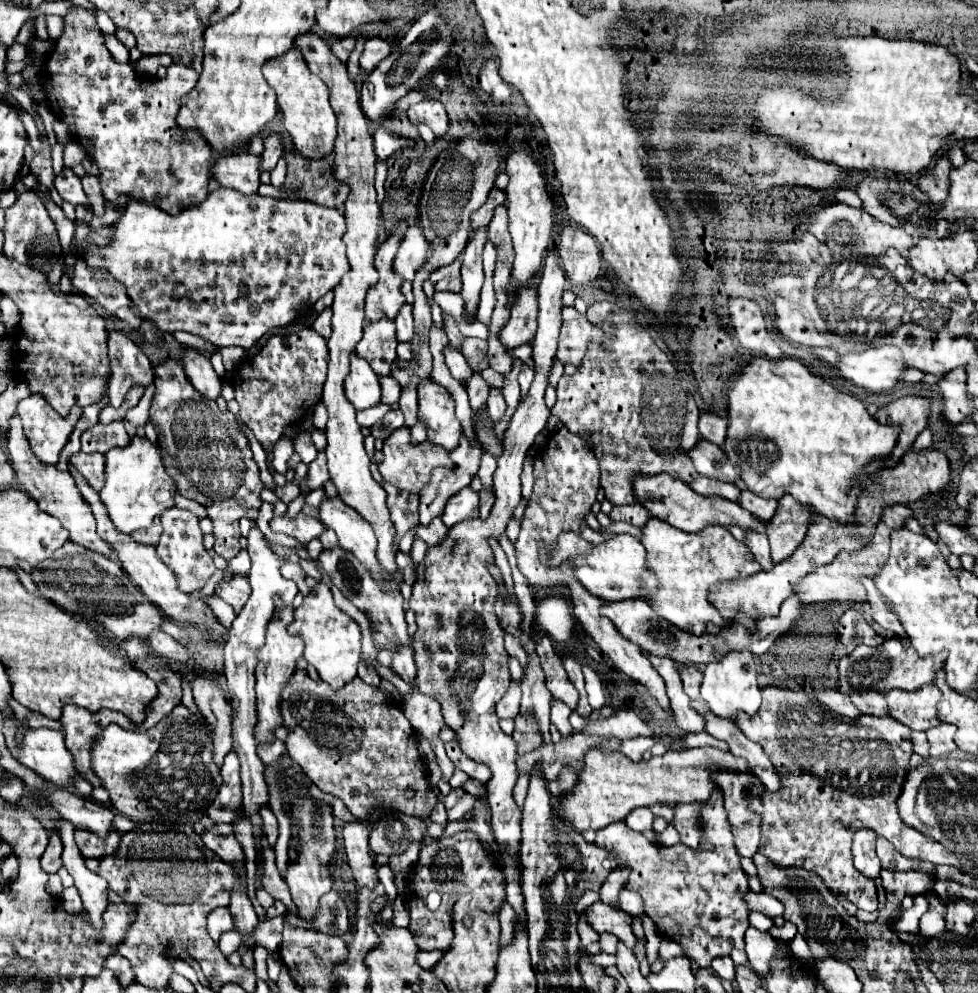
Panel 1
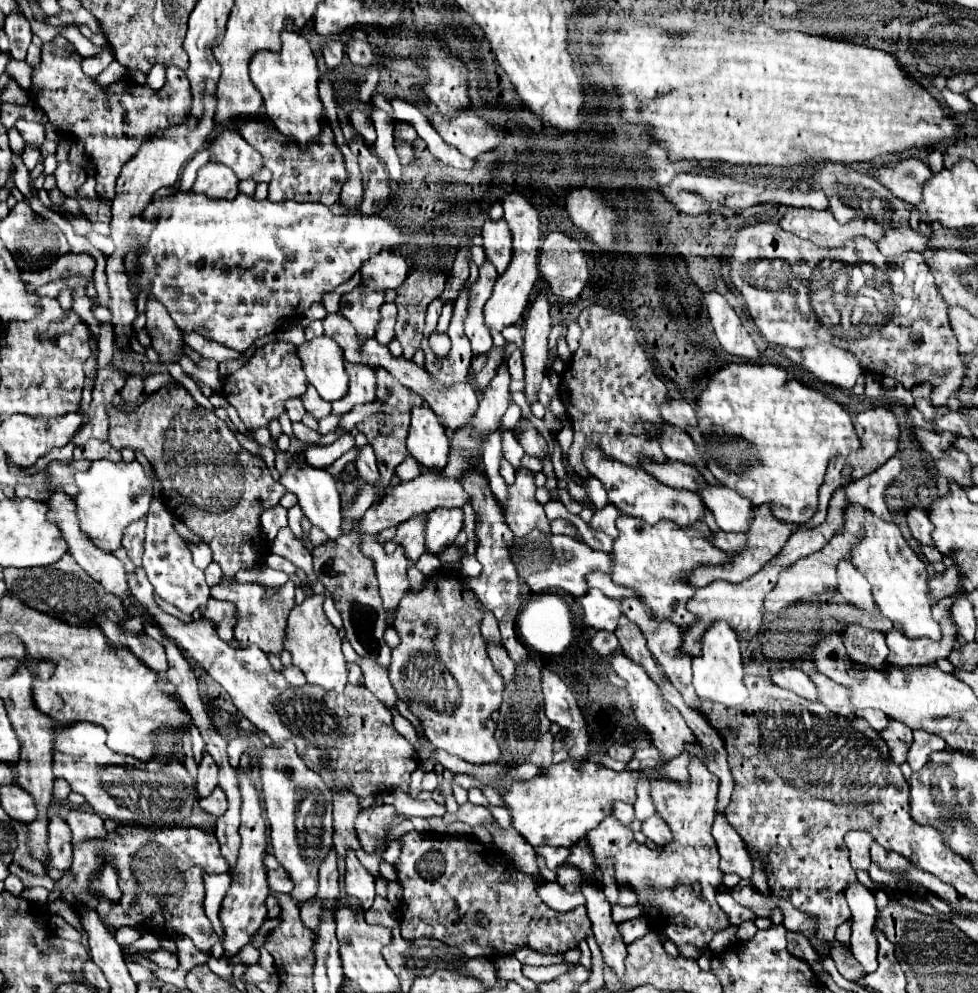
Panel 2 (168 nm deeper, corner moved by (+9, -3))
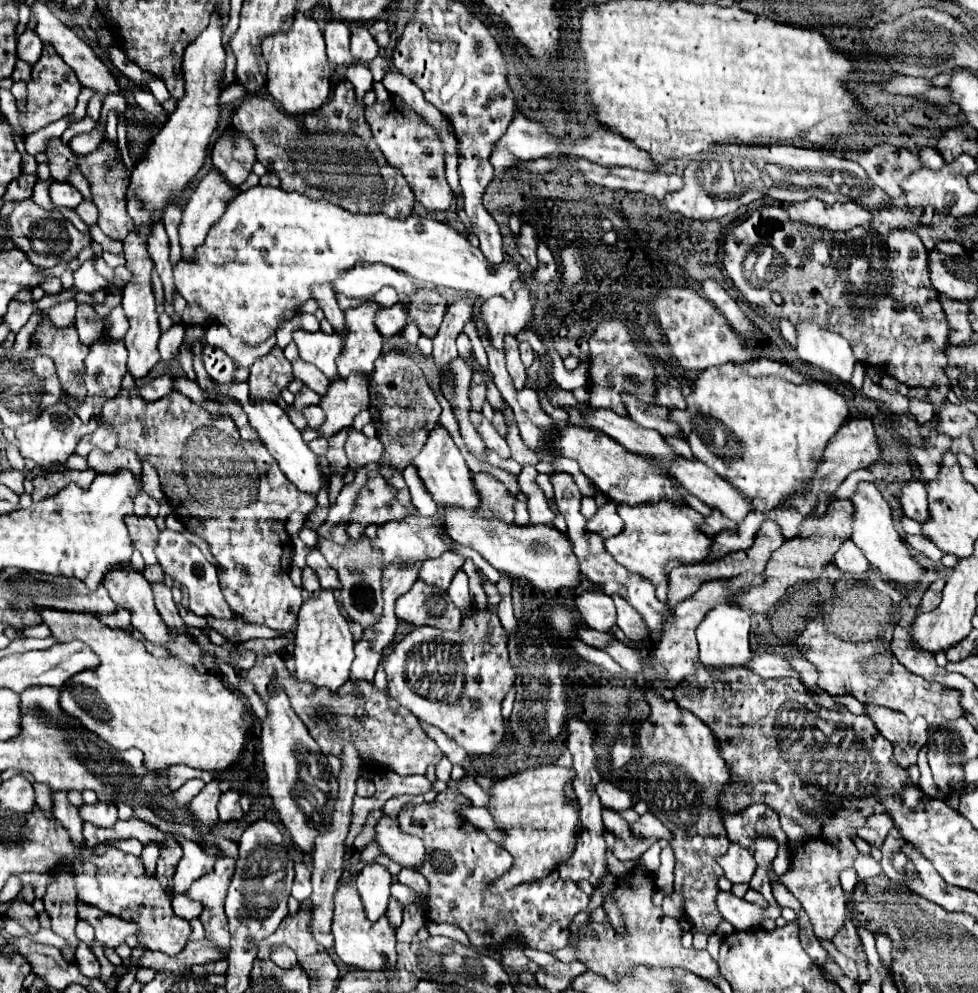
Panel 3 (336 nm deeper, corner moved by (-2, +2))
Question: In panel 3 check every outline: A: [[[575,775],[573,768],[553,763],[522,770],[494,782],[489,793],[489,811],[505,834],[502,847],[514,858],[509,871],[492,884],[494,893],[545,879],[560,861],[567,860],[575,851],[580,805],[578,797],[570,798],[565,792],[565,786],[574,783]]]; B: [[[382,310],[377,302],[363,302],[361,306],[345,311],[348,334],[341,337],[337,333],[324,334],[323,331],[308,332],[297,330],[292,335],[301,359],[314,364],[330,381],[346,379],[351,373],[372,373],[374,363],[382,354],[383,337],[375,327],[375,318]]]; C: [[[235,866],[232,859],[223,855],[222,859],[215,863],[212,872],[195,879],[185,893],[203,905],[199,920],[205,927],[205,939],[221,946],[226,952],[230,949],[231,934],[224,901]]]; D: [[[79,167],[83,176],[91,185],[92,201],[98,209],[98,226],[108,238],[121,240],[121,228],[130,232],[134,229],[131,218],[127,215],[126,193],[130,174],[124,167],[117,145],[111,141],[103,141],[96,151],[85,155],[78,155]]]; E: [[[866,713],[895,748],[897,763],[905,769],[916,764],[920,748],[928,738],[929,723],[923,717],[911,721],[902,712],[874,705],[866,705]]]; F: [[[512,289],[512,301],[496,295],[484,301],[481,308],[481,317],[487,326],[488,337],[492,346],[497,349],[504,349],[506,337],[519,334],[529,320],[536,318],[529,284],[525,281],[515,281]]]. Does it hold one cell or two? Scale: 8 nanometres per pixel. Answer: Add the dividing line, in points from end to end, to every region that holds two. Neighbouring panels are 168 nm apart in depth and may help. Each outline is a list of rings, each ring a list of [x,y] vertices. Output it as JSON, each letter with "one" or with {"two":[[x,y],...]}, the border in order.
{"A":"one","B":{"two":[[344,337],[341,354],[335,361],[339,378]]},"C":"one","D":"one","E":"one","F":"one"}

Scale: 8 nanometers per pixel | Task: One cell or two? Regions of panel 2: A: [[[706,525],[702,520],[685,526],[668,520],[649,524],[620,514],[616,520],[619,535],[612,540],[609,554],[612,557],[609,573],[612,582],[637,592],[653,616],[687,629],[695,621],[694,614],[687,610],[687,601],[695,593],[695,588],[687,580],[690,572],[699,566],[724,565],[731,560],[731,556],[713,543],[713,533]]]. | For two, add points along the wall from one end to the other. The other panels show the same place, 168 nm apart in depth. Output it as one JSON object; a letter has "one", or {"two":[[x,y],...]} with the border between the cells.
{"A":"one"}

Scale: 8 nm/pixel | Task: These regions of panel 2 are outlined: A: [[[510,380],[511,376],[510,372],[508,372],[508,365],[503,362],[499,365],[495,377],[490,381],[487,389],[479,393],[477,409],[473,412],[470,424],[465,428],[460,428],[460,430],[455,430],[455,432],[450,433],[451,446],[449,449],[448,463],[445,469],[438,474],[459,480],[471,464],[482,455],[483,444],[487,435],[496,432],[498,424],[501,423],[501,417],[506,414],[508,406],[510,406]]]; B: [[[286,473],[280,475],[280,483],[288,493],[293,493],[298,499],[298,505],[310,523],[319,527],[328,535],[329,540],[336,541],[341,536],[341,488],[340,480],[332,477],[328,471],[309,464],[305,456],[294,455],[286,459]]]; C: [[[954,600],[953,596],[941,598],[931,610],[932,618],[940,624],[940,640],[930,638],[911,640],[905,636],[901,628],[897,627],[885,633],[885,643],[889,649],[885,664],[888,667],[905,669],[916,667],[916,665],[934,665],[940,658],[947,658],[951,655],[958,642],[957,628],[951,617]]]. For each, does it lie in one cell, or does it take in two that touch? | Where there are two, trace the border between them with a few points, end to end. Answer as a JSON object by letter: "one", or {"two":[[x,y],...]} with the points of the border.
{"A":"one","B":"one","C":"one"}

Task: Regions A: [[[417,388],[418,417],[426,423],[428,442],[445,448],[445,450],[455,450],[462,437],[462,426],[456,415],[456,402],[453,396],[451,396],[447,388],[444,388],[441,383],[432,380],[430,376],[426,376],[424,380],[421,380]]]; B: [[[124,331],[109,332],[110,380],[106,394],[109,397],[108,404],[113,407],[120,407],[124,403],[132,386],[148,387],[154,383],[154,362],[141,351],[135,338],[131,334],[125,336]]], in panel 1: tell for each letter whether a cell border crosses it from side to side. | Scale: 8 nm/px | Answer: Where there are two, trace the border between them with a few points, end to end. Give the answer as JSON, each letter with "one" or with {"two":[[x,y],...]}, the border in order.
{"A":"one","B":"one"}

